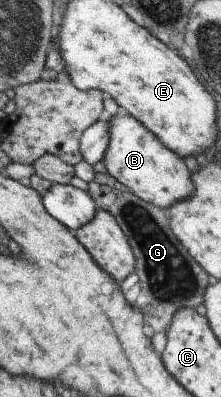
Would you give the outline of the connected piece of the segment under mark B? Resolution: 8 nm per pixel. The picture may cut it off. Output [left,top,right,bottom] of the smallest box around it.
[104,116,194,209]

